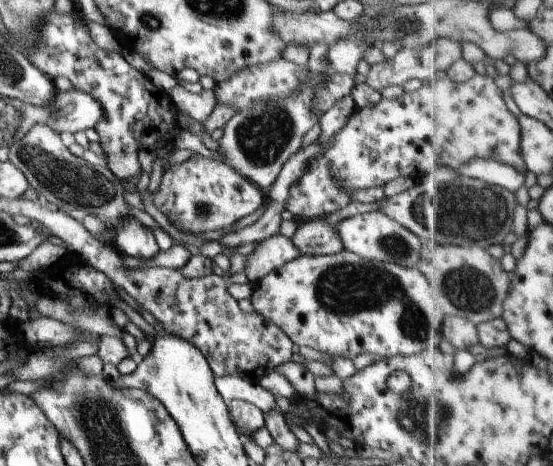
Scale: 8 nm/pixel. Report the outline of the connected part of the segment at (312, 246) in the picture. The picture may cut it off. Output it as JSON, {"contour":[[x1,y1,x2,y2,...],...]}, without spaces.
{"contour":[[322,219,300,222,292,244,301,255,335,255,344,250,338,226]]}

